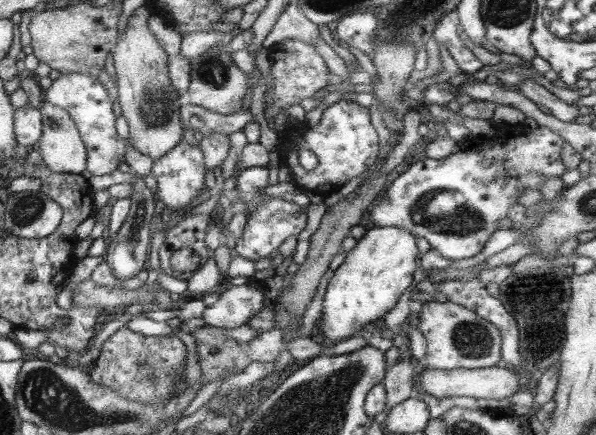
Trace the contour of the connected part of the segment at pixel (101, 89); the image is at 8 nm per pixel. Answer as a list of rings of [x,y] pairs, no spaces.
[[[62,73],[43,91],[44,102],[64,108],[75,122],[87,148],[87,170],[100,176],[116,170],[130,152],[129,142],[116,130],[117,110],[112,109],[108,89],[92,75],[82,73]]]

